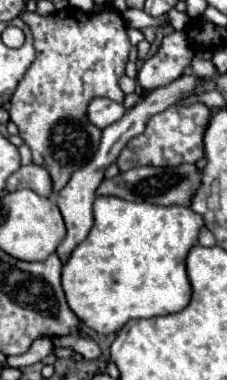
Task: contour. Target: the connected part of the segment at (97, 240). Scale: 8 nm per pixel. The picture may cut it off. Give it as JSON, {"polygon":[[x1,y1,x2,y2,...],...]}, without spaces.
{"polygon":[[97,197,93,203,95,223,87,239,79,243,63,265,61,285,71,311,93,331,101,335,117,333,131,319,149,319,171,315,189,305,191,285,185,273,185,257,197,243,203,217,183,205,159,207,151,203,133,203,119,197]]}

